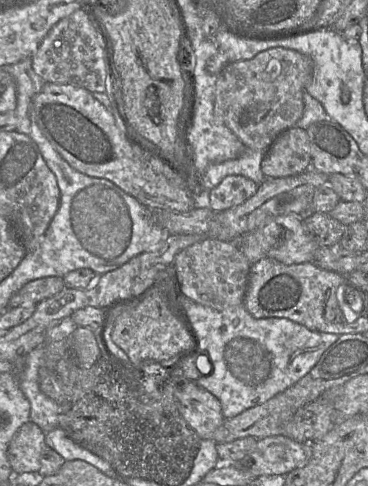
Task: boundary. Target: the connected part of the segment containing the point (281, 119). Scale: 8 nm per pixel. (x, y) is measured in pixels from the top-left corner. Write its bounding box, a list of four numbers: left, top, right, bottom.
[215,47,313,152]

